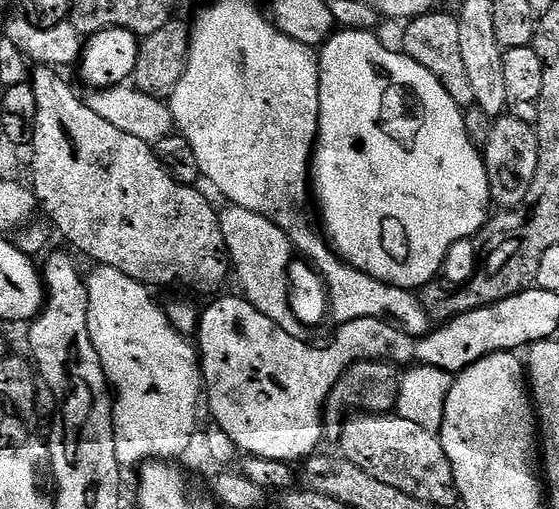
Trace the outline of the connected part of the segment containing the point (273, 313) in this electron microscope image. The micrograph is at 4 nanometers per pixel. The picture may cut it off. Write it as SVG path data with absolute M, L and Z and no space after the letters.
M231 205L219 212L224 243L228 249L229 262L234 275L243 289L241 291L248 303L254 305L264 316L274 321L280 329L290 336L302 337L304 326L295 319L288 306L286 296L286 278L288 268L294 259L292 242L284 230L279 229L268 218L252 210Z

